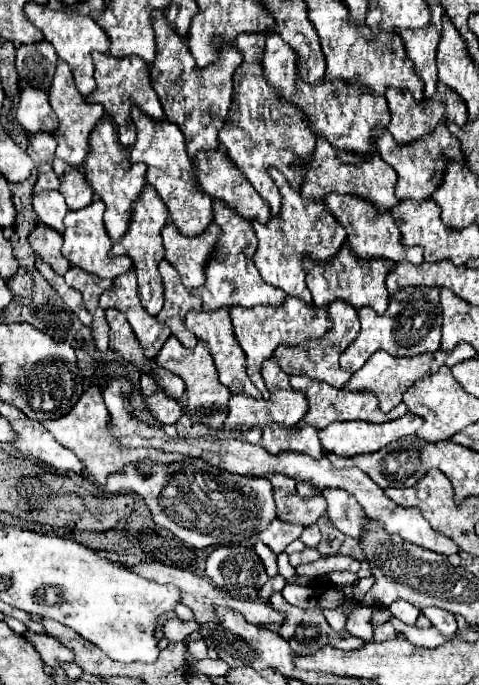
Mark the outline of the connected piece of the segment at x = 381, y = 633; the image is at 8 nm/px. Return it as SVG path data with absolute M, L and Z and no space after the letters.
M390 622L379 625L374 630L374 641L383 642L386 640L394 639L395 629Z

